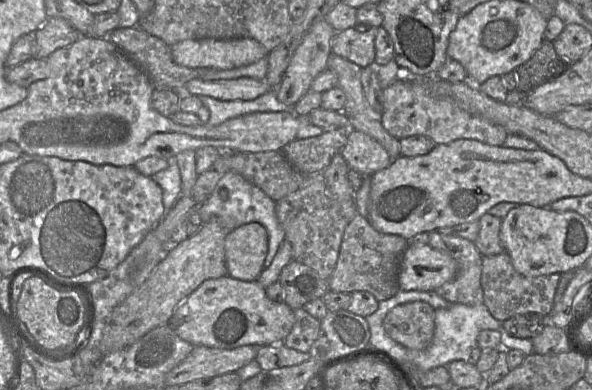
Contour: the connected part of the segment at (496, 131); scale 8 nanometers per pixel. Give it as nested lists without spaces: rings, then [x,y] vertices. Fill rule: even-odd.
[[[397,79],[383,88],[383,110],[379,119],[385,130],[398,140],[422,135],[429,137],[436,145],[458,139],[472,139],[502,146],[508,134],[502,126],[466,112],[451,99],[429,96],[420,83],[407,79]]]

